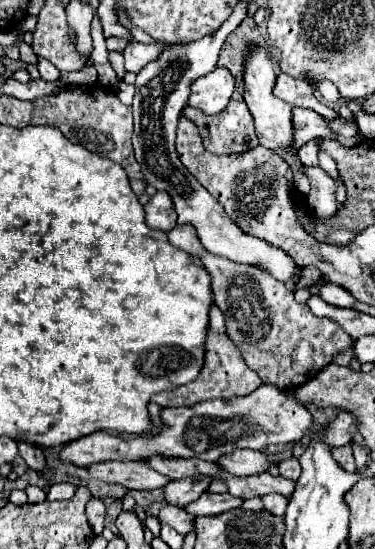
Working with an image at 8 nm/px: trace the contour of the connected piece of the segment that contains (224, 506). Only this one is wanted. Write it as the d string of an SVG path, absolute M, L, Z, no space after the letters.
M205 492L197 502L187 504L187 510L193 516L207 516L207 514L219 514L219 512L225 512L225 510L239 508L241 502L243 502L241 498L235 498L235 496L229 496L229 494Z

